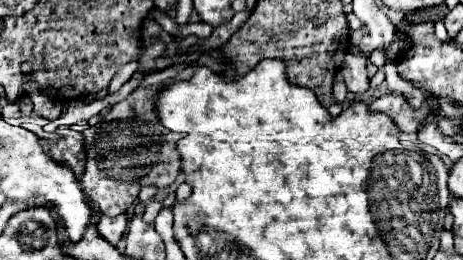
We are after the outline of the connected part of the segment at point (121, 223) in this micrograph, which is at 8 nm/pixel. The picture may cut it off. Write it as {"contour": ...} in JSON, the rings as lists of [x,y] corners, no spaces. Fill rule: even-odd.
{"contour":[[[119,214],[115,218],[107,218],[107,216],[101,216],[99,222],[97,222],[97,230],[99,234],[109,242],[109,244],[117,244],[119,238],[125,234],[127,230],[127,216],[125,214]]]}

